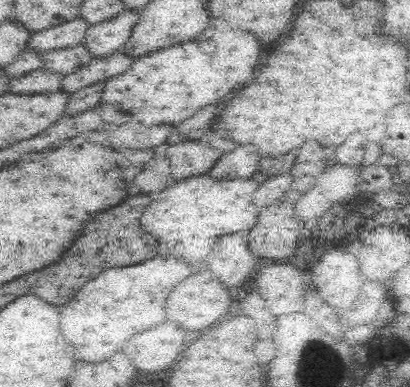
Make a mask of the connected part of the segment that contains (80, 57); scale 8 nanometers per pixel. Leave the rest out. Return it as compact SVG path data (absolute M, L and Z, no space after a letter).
M84 42L67 48L53 49L42 55L43 68L56 71L62 74L62 77L88 65L92 58L92 52Z

